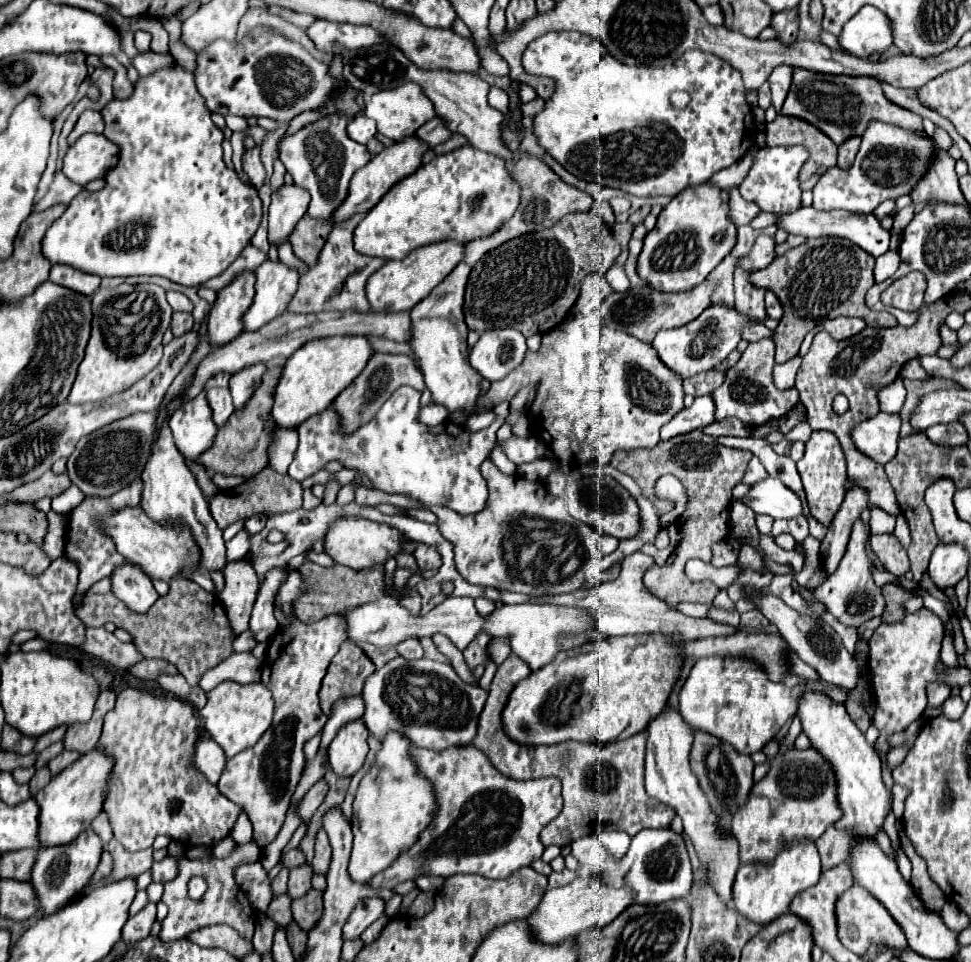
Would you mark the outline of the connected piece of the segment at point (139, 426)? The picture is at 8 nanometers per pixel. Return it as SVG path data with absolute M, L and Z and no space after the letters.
M133 414L81 438L67 460L71 482L91 498L109 498L129 486L129 482L135 482L149 460L149 450L155 440L155 420L157 414Z

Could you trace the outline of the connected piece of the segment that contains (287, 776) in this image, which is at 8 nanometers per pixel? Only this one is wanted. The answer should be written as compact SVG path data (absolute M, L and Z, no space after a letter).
M293 570L277 594L277 608L289 616L291 624L277 632L273 642L267 646L267 654L261 666L261 682L269 686L275 700L273 724L253 748L243 750L235 758L227 760L225 770L217 782L221 794L225 794L231 802L247 812L253 824L253 842L261 850L277 838L285 822L285 812L305 768L305 742L321 732L327 722L327 716L319 708L317 694L329 662L339 652L339 646L347 640L345 622L339 614L327 616L313 624L305 624L293 614L291 602L299 598L303 590L305 584L301 574Z

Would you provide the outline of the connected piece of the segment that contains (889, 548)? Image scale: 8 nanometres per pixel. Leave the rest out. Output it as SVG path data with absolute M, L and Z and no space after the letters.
M873 534L871 548L875 550L875 556L881 560L881 564L887 564L887 572L895 576L909 572L907 550L893 534Z

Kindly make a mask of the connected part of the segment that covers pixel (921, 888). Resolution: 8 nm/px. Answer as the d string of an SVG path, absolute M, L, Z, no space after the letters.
M903 826L899 828L899 840L901 840L901 848L903 848L905 856L907 856L907 858L911 860L911 864L913 864L913 880L911 880L911 884L913 884L917 896L919 896L931 910L941 912L941 908L943 908L943 904L947 902L947 898L945 898L945 894L941 892L941 888L937 888L937 884L929 878L929 874L927 874L927 864L925 864L925 860L915 852L913 844L911 844L909 838L905 836Z

